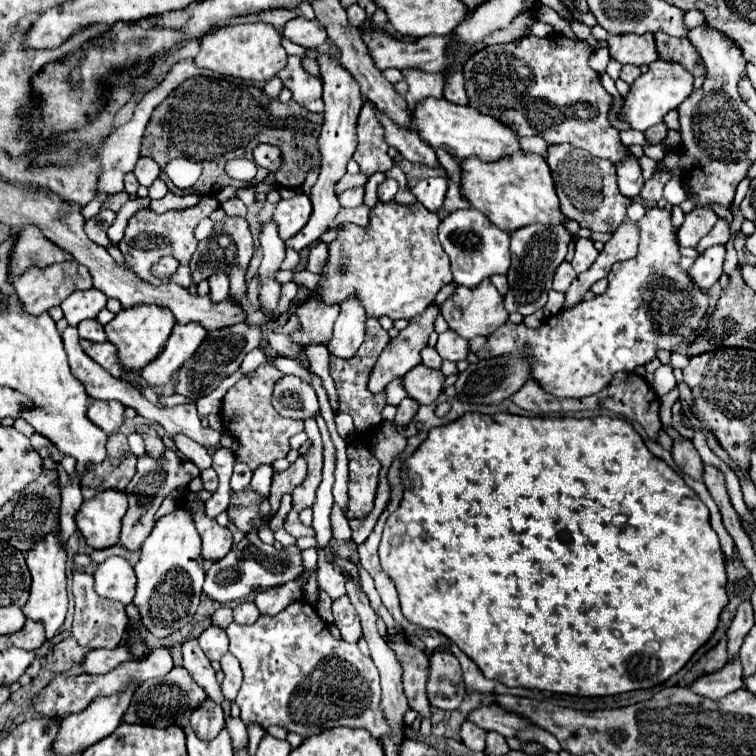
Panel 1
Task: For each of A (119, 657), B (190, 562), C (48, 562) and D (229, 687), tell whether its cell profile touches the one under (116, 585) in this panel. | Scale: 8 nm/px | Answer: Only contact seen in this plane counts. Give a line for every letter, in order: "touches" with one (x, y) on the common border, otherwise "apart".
A: apart
B: touches (136, 583)
C: apart
D: apart

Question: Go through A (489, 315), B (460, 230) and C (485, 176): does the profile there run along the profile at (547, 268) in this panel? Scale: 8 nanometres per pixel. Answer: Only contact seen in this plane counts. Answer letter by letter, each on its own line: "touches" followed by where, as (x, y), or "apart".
A: touches (504, 306)
B: touches (509, 254)
C: touches (535, 223)

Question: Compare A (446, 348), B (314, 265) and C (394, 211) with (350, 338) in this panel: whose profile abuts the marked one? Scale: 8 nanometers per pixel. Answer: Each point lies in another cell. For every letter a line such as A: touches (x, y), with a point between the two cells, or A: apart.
A: apart
B: apart
C: touches (359, 302)

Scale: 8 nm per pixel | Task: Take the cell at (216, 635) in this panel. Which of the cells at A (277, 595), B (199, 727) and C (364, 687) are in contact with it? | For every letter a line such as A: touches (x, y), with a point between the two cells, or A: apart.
A: apart
B: apart
C: touches (227, 639)

